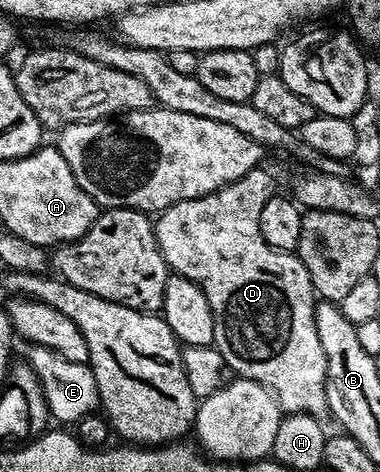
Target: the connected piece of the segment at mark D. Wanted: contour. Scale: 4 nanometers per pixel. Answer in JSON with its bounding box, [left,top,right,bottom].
[154,168,330,420]

